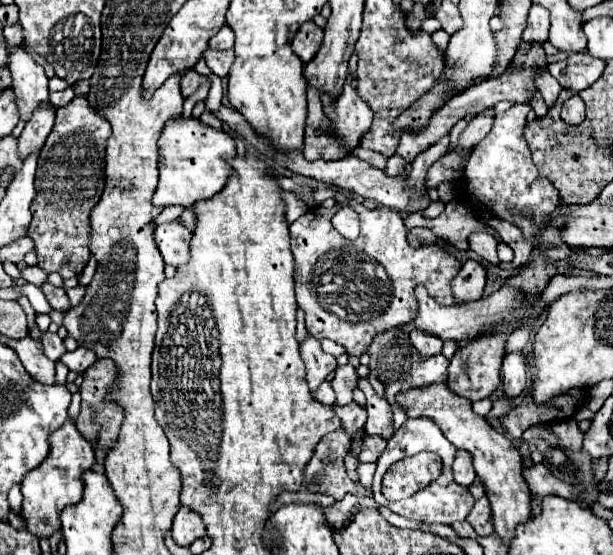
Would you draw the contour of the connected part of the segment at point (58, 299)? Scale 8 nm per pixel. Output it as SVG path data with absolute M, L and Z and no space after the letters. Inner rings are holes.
M46 282L46 284L42 286L42 292L44 292L48 304L52 306L52 310L66 312L66 310L70 308L70 300L68 300L64 288L56 288L56 286L52 286L50 282Z

